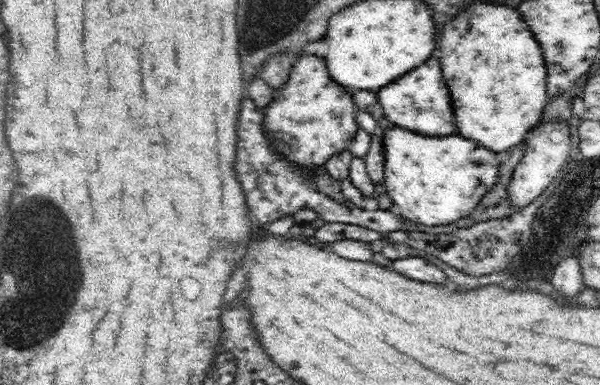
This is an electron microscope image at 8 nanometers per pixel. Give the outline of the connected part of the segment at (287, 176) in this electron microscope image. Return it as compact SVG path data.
M250 97L243 98L237 133L239 133L237 159L235 159L237 179L241 181L249 213L261 224L277 221L286 215L293 215L299 209L309 207L316 212L317 217L325 220L325 223L343 222L360 225L378 231L382 235L386 235L389 231L405 231L408 219L402 217L395 209L368 211L359 206L346 207L319 192L317 184L311 179L313 173L309 169L299 168L297 164L289 162L287 158L279 157L273 151L263 130L263 109L258 108Z

